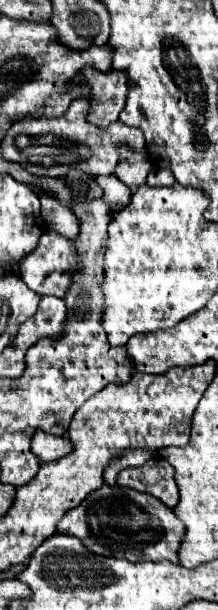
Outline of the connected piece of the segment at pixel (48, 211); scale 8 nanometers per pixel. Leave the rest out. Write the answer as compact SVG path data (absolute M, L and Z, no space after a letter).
M41 193L41 217L49 225L49 229L57 231L59 235L67 239L79 237L79 219L75 217L75 213L45 193Z

